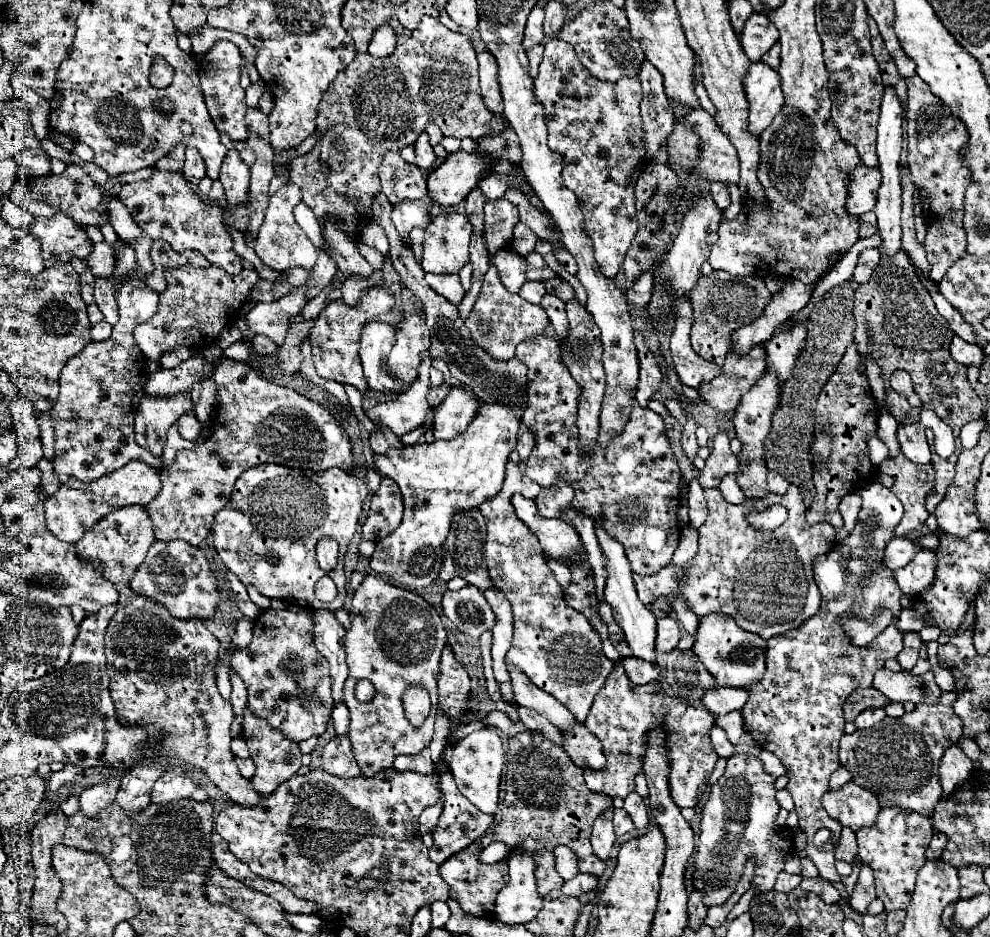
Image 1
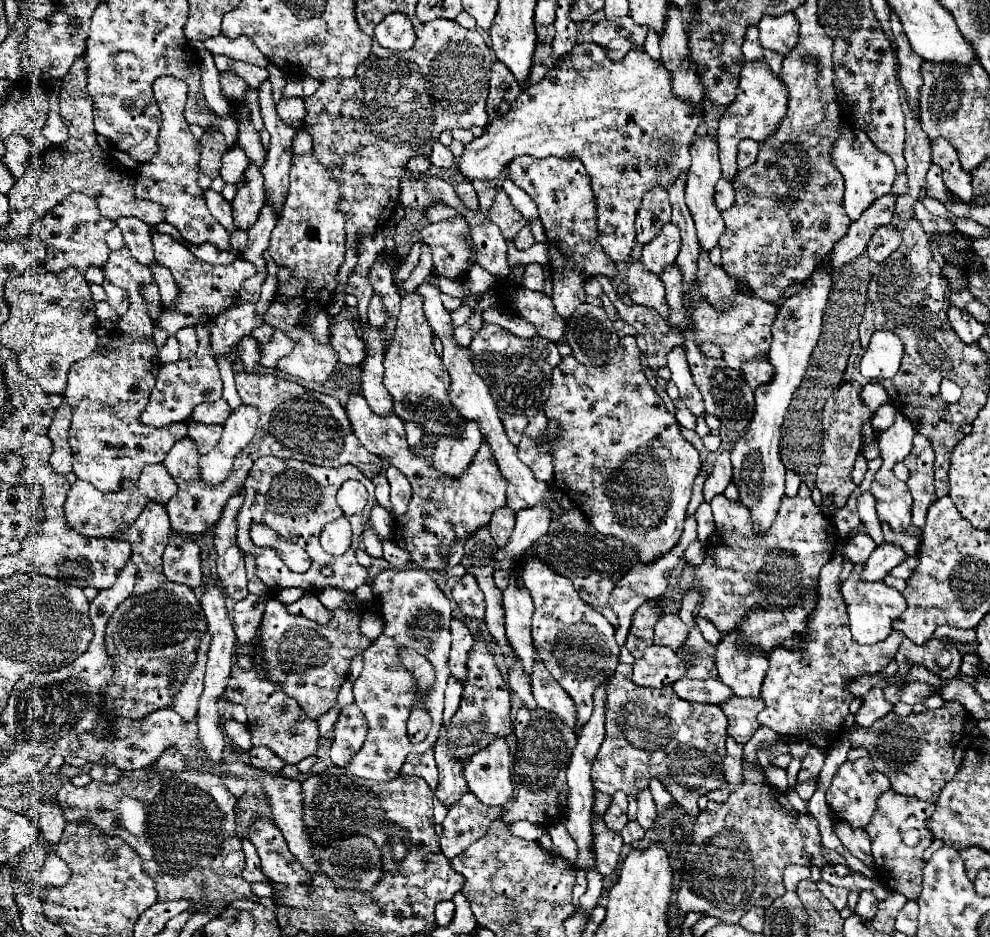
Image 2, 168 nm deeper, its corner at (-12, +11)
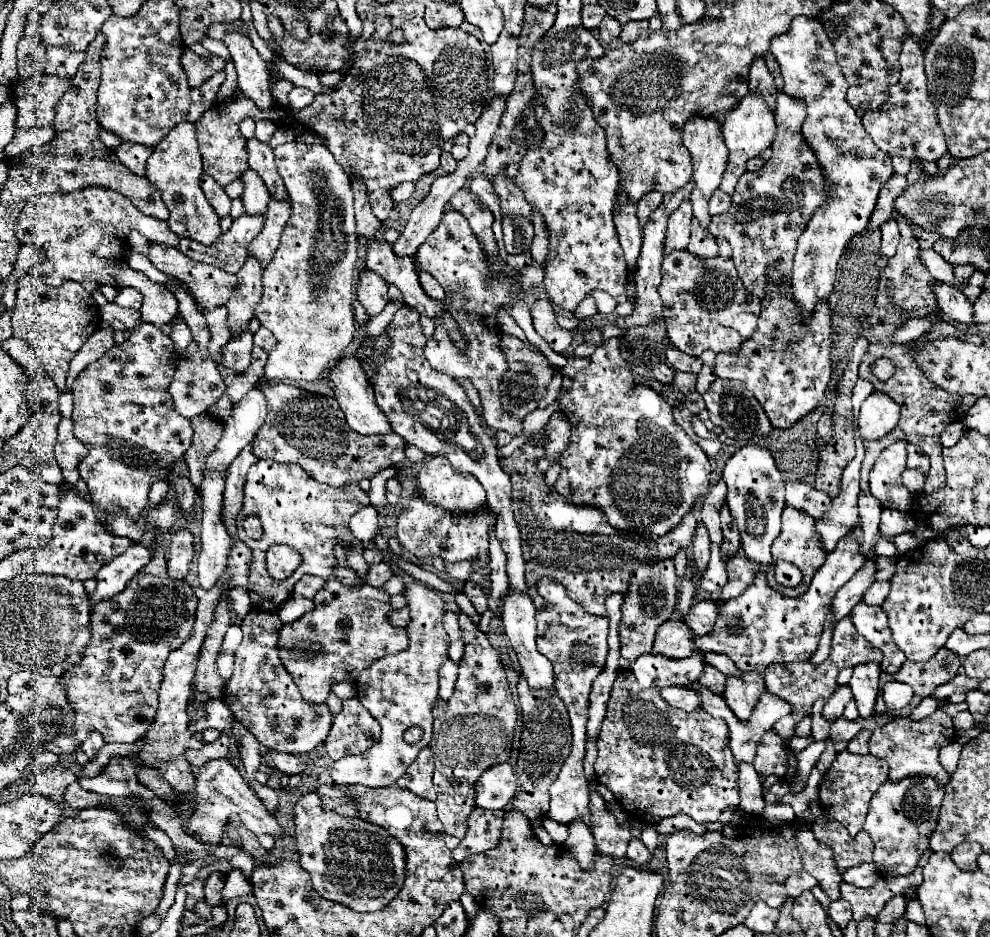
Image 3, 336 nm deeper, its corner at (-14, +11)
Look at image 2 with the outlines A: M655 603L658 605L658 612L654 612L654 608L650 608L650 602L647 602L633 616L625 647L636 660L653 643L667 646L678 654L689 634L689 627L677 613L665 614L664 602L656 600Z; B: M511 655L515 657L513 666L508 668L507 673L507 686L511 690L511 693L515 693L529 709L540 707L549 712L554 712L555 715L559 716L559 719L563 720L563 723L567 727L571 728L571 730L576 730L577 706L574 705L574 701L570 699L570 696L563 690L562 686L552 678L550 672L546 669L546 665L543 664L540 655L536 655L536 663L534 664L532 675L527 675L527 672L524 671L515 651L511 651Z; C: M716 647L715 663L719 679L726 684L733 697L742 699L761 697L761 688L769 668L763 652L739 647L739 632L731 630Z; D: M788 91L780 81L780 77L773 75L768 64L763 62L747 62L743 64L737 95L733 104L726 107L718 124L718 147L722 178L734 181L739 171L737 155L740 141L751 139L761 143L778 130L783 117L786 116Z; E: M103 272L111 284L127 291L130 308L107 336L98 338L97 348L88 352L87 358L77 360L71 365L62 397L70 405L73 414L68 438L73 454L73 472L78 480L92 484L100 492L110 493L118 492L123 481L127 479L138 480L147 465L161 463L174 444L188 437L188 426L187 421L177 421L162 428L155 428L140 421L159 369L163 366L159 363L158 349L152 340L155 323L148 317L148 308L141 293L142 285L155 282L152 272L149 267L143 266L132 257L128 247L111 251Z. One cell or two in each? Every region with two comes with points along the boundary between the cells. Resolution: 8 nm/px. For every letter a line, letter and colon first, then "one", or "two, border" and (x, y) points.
A: two, border (664, 613), (655, 622), (653, 627), (653, 642)
B: two, border (531, 675), (530, 688), (533, 700), (537, 706)
C: one
D: one
E: one

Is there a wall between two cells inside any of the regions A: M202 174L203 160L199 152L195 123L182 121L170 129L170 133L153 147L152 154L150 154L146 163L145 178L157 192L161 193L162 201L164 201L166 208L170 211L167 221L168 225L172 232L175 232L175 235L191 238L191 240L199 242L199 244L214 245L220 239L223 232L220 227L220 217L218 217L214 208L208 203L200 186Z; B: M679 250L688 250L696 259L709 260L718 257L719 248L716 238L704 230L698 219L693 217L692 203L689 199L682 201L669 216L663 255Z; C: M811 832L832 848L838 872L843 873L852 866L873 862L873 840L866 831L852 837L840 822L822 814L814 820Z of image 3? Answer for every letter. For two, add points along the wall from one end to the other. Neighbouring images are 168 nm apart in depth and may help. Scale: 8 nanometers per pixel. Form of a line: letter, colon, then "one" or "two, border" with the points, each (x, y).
A: one
B: two, border (693, 217), (690, 220), (687, 249)
C: one

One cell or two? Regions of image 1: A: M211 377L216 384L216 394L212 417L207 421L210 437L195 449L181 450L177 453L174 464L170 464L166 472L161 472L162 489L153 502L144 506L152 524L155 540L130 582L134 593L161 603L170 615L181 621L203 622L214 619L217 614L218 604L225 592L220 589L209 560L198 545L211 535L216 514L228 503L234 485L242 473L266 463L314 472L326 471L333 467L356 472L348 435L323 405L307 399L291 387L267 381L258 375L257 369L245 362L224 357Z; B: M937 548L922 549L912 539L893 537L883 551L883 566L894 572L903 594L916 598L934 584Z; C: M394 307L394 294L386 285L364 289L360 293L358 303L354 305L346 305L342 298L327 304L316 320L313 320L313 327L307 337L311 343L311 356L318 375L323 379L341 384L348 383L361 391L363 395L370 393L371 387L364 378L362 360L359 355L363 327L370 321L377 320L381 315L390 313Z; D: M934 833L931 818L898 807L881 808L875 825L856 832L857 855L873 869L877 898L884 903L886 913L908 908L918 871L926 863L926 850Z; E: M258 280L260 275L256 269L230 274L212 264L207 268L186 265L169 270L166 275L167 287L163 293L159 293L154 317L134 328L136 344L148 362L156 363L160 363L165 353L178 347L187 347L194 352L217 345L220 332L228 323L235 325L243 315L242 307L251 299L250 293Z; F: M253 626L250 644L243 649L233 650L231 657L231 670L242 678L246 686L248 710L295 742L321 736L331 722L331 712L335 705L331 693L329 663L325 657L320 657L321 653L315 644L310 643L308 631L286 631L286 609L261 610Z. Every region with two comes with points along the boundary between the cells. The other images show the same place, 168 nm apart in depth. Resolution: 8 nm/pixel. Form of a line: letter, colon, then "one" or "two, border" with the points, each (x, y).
A: two, border (155, 540), (168, 541), (180, 539), (197, 546)
B: two, border (922, 549), (904, 566), (893, 571)
C: one
D: one
E: one
F: one

